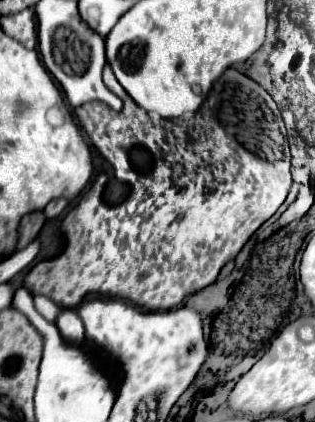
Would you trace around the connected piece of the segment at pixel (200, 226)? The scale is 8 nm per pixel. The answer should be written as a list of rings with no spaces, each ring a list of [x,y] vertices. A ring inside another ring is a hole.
[[[106,66],[104,68],[104,84],[108,90],[112,90],[122,102],[124,108],[120,112],[112,110],[110,106],[106,106],[106,102],[88,102],[82,104],[74,110],[80,126],[86,130],[90,142],[94,144],[94,148],[102,154],[102,158],[110,164],[108,172],[100,172],[96,176],[96,180],[92,182],[92,186],[88,188],[88,192],[84,194],[84,198],[80,198],[80,202],[74,206],[74,210],[70,210],[64,216],[64,222],[60,224],[60,230],[66,236],[66,248],[60,256],[50,258],[50,260],[42,260],[38,264],[34,264],[30,268],[30,272],[24,276],[24,288],[28,288],[32,294],[44,294],[50,300],[54,300],[60,306],[66,308],[74,308],[82,302],[82,298],[88,292],[94,294],[104,294],[104,296],[118,296],[118,298],[126,298],[132,300],[136,306],[142,306],[146,310],[170,310],[172,306],[182,304],[190,294],[210,286],[212,282],[216,282],[222,266],[236,258],[236,254],[242,250],[242,246],[246,244],[246,240],[282,206],[282,202],[288,196],[290,184],[292,184],[292,176],[290,176],[290,150],[288,150],[288,136],[286,136],[286,128],[280,116],[280,110],[276,106],[276,102],[272,100],[272,96],[258,86],[254,80],[250,80],[248,76],[240,74],[234,68],[228,68],[212,86],[210,94],[206,96],[204,104],[200,106],[200,110],[196,114],[186,114],[184,118],[178,120],[164,120],[164,118],[150,118],[150,112],[142,110],[140,106],[136,106],[134,100],[130,100],[130,96],[124,92],[124,88],[118,84],[118,80],[112,74],[112,68]]]

